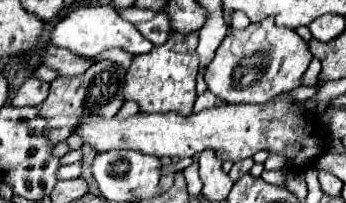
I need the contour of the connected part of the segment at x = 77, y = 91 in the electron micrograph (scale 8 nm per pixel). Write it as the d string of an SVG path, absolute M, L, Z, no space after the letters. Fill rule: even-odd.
M96 60L94 66L90 66L84 74L78 76L58 76L50 84L50 94L46 102L42 102L42 106L38 108L40 116L46 118L46 138L50 138L50 142L54 144L64 142L72 134L80 118L86 114L100 114L108 118L114 116L124 104L124 76L126 70L110 60Z

